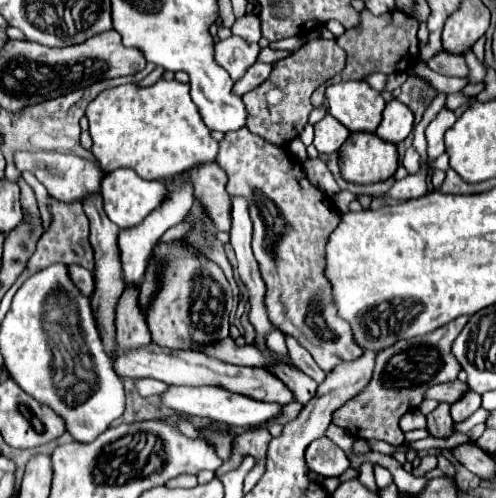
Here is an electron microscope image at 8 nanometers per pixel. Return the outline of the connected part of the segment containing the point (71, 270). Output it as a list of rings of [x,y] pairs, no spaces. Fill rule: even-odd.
[[[68,266],[68,276],[72,278],[76,288],[80,288],[80,292],[84,296],[90,296],[94,292],[94,276],[92,276],[92,272],[84,270],[82,266]]]

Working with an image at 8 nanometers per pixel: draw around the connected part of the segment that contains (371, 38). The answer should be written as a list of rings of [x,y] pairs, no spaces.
[[[362,10],[362,20],[356,28],[346,30],[342,36],[336,38],[336,42],[346,50],[346,70],[340,72],[334,80],[366,80],[366,76],[374,72],[382,74],[394,74],[394,72],[406,72],[412,68],[418,60],[420,46],[418,46],[418,20],[414,16],[404,14],[402,10],[392,10],[382,16],[374,16],[370,10]]]

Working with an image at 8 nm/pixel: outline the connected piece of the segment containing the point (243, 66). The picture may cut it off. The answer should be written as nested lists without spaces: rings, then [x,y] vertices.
[[[230,36],[214,46],[214,58],[218,66],[228,70],[234,82],[246,74],[248,66],[252,66],[258,60],[258,54],[260,54],[260,46],[250,44],[240,36]]]

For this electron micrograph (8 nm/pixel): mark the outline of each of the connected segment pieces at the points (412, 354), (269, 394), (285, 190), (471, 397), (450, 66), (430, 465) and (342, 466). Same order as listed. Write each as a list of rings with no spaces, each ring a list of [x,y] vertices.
[[[460,316],[448,326],[440,326],[440,330],[432,330],[432,334],[410,338],[404,342],[396,342],[388,350],[380,350],[376,356],[376,368],[370,384],[354,398],[350,398],[342,408],[332,414],[332,422],[344,428],[354,438],[362,440],[386,440],[392,446],[404,444],[404,434],[398,426],[398,420],[408,412],[420,406],[428,386],[454,382],[462,370],[460,362],[456,362],[452,354],[452,342],[462,332],[470,316]]]
[[[148,344],[138,350],[118,350],[118,358],[114,366],[116,366],[116,374],[122,378],[154,378],[174,386],[220,386],[234,394],[244,394],[260,402],[276,402],[282,406],[294,400],[292,392],[272,372],[262,368],[248,368],[248,366],[234,366],[228,362],[220,362],[218,358],[206,356],[202,352],[168,350],[168,348],[160,348],[158,344]]]
[[[248,128],[224,136],[216,162],[228,174],[226,190],[232,196],[246,196],[250,202],[254,222],[252,250],[266,284],[264,306],[272,326],[294,336],[326,372],[340,362],[358,358],[362,350],[352,342],[348,322],[332,306],[332,286],[324,274],[324,248],[342,218],[332,200],[310,186],[302,166],[294,164],[284,148],[264,142]]]
[[[468,390],[462,400],[458,400],[456,404],[452,404],[452,420],[454,420],[454,424],[466,420],[478,408],[480,408],[480,394],[476,394],[474,390]]]
[[[440,52],[436,54],[436,58],[430,60],[430,68],[438,74],[444,74],[444,76],[458,76],[458,78],[464,78],[468,74],[468,66],[464,62],[464,58],[460,56],[450,56],[446,52]]]
[[[428,454],[428,456],[424,456],[424,458],[422,458],[422,464],[420,464],[418,468],[414,468],[414,470],[412,470],[412,474],[414,474],[416,478],[420,478],[420,476],[428,474],[428,472],[430,472],[430,470],[434,470],[434,468],[436,468],[436,456]]]
[[[318,438],[306,450],[306,466],[312,472],[328,478],[340,476],[350,466],[350,460],[334,442],[330,442],[328,438]]]

